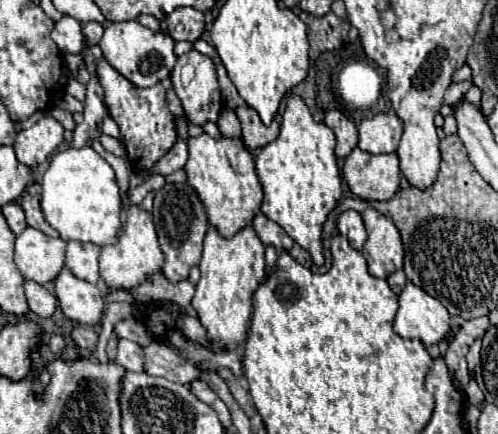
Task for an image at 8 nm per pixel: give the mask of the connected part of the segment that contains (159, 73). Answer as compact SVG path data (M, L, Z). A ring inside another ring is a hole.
M138 21L128 23L108 23L104 29L104 35L100 39L100 49L104 53L104 59L130 83L136 87L152 87L158 81L170 77L172 67L176 63L174 57L174 39L164 33L152 33L148 27L140 25Z

